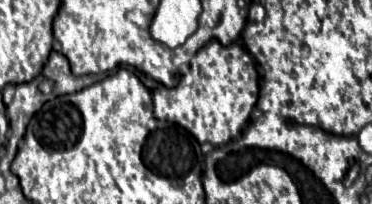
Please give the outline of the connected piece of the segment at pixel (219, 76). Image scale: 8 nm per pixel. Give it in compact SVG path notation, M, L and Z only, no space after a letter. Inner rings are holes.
M211 40L197 52L197 56L191 62L191 72L175 88L157 86L153 90L153 116L157 116L159 120L181 124L187 132L193 132L193 136L201 144L209 142L213 146L221 146L244 131L249 116L257 104L257 98L259 98L259 74L249 52L237 44L221 46L217 44L217 40Z

